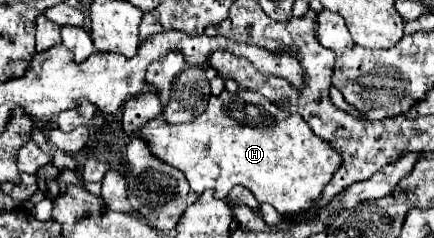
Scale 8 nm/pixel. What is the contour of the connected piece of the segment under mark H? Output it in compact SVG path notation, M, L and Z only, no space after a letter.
M224 90L220 96L210 96L210 106L194 122L170 126L162 116L158 116L154 122L142 126L138 134L150 142L152 152L158 158L186 174L190 188L196 194L202 194L204 190L214 190L216 198L225 199L232 186L242 184L254 192L260 204L268 202L284 216L314 206L314 202L322 198L324 186L332 180L338 166L342 166L342 154L330 142L318 138L302 116L280 110L268 98L252 90Z

